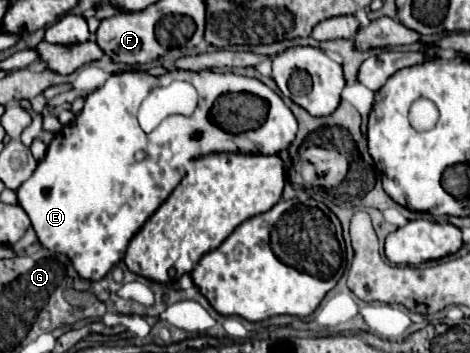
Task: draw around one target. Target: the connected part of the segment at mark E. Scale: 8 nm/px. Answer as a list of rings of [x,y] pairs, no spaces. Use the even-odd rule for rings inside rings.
[[[174,70],[164,76],[150,76],[144,72],[116,74],[110,76],[100,90],[92,92],[76,120],[54,136],[46,156],[38,162],[36,172],[18,186],[16,196],[18,204],[30,216],[42,246],[66,254],[82,278],[100,280],[118,264],[130,238],[184,178],[184,164],[188,160],[220,150],[278,154],[292,144],[296,132],[298,124],[292,110],[276,92],[256,78],[232,72],[218,74],[212,70]],[[172,80],[186,80],[200,92],[198,108],[190,118],[166,118],[152,134],[146,134],[138,126],[136,112],[154,88],[168,86]],[[222,92],[250,92],[270,104],[264,124],[256,130],[240,134],[222,130],[228,148],[220,148],[220,132],[206,132],[208,112]],[[244,134],[250,134],[246,138],[256,144],[244,144]],[[138,150],[146,152],[146,158],[140,162],[134,158]]]

